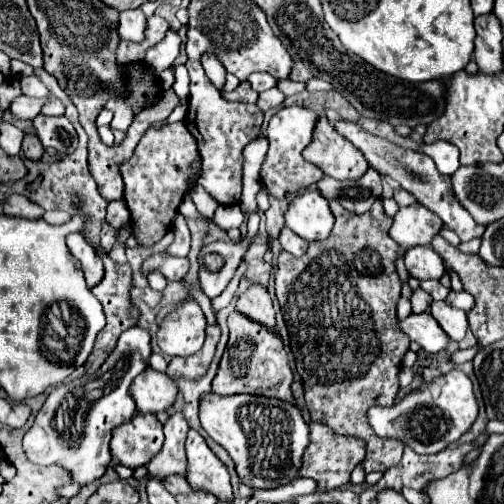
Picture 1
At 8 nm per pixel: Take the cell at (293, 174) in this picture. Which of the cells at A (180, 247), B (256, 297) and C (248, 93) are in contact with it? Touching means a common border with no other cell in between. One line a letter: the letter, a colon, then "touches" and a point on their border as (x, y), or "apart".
A: apart
B: apart
C: apart

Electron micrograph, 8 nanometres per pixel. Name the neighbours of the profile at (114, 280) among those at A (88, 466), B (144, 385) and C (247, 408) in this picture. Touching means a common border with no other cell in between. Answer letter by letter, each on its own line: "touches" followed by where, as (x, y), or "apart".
A: touches (106, 358)
B: apart
C: apart

